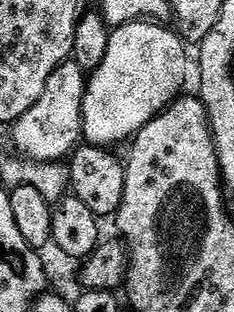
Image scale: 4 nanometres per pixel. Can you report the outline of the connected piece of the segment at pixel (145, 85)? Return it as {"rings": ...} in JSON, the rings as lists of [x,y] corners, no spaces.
{"rings":[[[141,21],[138,23],[127,23],[121,27],[115,28],[109,34],[108,37],[108,48],[106,49],[106,57],[102,61],[102,65],[96,71],[91,72],[88,81],[88,91],[84,95],[84,139],[93,147],[107,147],[109,149],[115,148],[115,143],[127,144],[148,122],[154,118],[154,116],[165,111],[171,103],[175,103],[178,96],[181,94],[180,91],[184,87],[184,82],[188,79],[188,51],[189,48],[186,46],[183,39],[180,38],[179,34],[171,26],[161,25],[151,21]]]}

